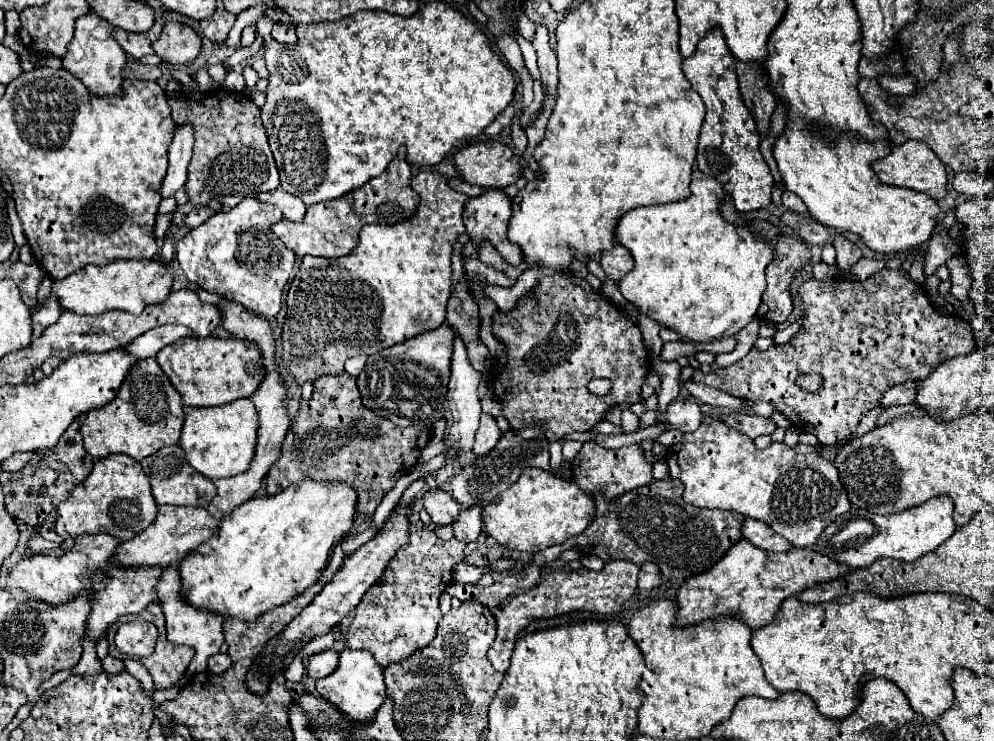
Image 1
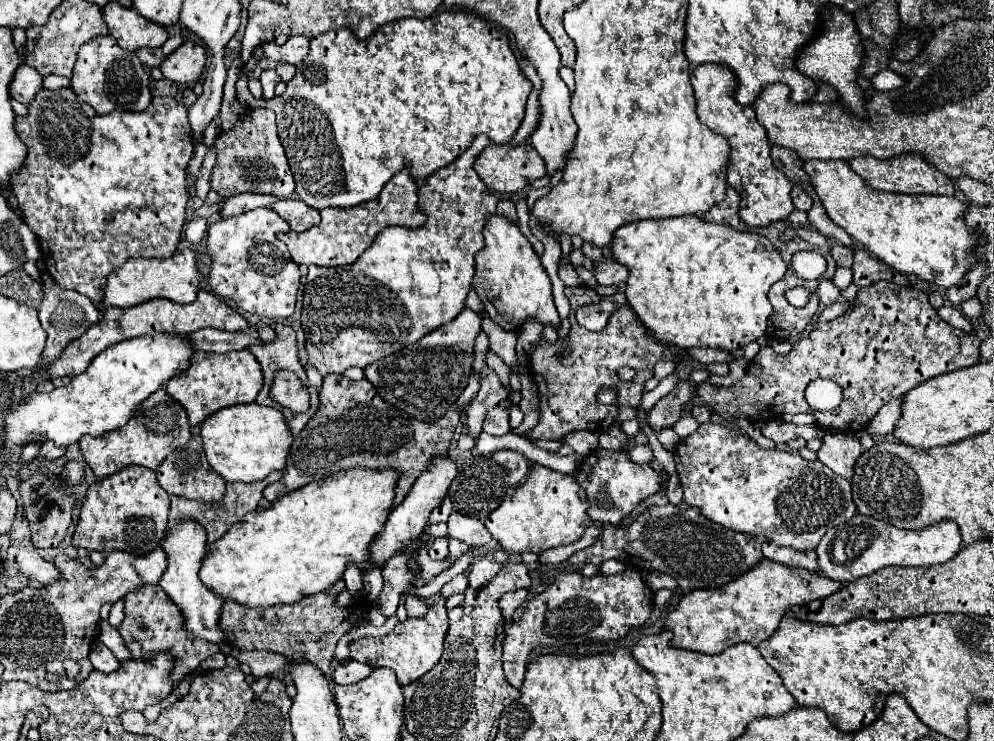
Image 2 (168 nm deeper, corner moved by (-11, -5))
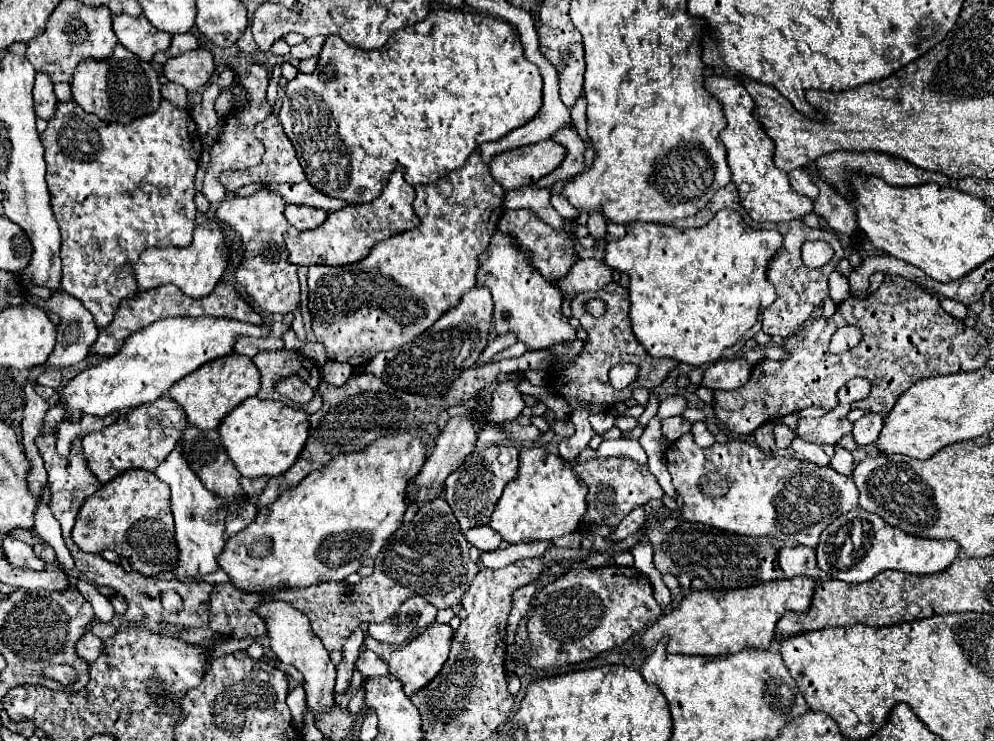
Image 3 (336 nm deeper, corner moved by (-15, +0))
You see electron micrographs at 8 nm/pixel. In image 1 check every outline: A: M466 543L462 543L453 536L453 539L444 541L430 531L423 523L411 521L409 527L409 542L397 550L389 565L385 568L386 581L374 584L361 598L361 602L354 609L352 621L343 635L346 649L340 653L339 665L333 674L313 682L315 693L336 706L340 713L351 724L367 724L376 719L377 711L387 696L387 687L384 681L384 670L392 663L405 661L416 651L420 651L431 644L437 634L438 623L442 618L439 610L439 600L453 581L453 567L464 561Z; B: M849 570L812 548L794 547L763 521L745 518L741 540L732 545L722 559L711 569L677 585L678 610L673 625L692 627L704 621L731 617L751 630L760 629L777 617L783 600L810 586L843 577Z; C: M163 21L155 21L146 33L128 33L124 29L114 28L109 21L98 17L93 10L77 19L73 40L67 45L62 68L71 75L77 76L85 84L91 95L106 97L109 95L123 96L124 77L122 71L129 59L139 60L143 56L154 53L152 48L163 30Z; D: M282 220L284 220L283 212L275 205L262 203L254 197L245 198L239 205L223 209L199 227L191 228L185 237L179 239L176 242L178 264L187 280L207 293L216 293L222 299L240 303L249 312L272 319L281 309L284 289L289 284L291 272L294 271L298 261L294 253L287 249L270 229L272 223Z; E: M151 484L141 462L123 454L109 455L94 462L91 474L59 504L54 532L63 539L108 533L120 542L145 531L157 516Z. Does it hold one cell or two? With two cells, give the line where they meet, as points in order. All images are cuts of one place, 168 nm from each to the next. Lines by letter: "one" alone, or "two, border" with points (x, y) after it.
A: two, border (346, 649), (366, 649), (384, 669)
B: two, border (742, 538), (759, 548), (773, 552), (788, 550), (793, 545)
C: two, border (114, 28), (111, 34), (112, 38), (129, 58)
D: one
E: one

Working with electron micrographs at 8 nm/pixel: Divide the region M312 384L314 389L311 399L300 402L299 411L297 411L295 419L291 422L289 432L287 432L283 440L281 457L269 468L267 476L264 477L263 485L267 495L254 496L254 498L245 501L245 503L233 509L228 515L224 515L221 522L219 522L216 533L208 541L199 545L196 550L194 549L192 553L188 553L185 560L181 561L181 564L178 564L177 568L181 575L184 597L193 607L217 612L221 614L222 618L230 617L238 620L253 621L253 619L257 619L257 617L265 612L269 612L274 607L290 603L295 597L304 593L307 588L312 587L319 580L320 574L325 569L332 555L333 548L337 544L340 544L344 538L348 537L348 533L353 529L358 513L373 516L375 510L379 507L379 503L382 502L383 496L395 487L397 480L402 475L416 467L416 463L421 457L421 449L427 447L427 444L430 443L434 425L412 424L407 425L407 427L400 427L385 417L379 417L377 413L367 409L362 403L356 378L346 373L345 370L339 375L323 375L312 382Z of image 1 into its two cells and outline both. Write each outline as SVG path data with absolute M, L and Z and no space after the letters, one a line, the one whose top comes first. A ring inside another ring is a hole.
M345 370L339 375L323 375L312 384L313 395L309 401L300 402L299 411L283 440L281 457L269 468L267 476L264 477L264 489L267 495L275 495L288 485L297 484L305 479L324 482L340 481L357 490L358 513L373 516L383 496L395 487L397 480L416 467L421 457L421 449L430 443L434 425L412 424L400 427L385 417L379 417L362 403L356 378Z
M305 479L288 485L275 495L254 496L224 515L216 533L178 564L184 597L193 607L217 612L222 618L246 621L253 621L274 607L290 603L319 580L333 548L353 529L358 517L357 504L357 490L340 481Z

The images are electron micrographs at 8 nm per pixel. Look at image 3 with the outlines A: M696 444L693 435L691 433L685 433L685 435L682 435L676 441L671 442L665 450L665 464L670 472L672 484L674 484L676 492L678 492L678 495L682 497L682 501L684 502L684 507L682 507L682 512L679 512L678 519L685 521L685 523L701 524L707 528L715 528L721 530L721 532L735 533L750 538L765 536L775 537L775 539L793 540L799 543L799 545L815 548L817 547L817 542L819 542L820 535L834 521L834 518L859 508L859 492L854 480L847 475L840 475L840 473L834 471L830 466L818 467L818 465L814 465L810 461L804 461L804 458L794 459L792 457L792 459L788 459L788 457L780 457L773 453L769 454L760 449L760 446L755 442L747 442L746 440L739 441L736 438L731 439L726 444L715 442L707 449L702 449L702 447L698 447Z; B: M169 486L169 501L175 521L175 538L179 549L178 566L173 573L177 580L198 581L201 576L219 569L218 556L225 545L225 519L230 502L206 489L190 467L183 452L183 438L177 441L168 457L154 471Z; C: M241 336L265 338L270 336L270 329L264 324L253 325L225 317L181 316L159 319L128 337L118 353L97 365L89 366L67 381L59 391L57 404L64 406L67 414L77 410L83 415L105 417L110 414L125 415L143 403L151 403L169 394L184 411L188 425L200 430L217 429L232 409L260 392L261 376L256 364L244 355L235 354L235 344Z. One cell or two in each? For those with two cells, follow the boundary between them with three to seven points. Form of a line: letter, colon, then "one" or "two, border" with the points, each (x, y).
A: one
B: one
C: two, border (234, 354), (220, 356), (182, 376), (167, 391), (168, 393)

